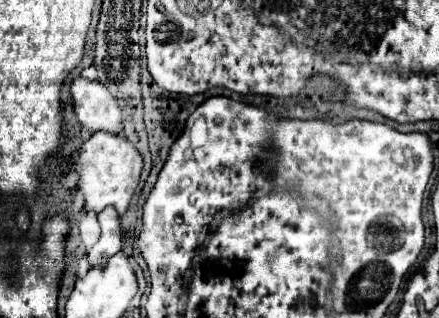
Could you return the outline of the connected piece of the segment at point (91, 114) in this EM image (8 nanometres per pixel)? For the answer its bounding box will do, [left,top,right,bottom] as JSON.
[70,76,122,132]

